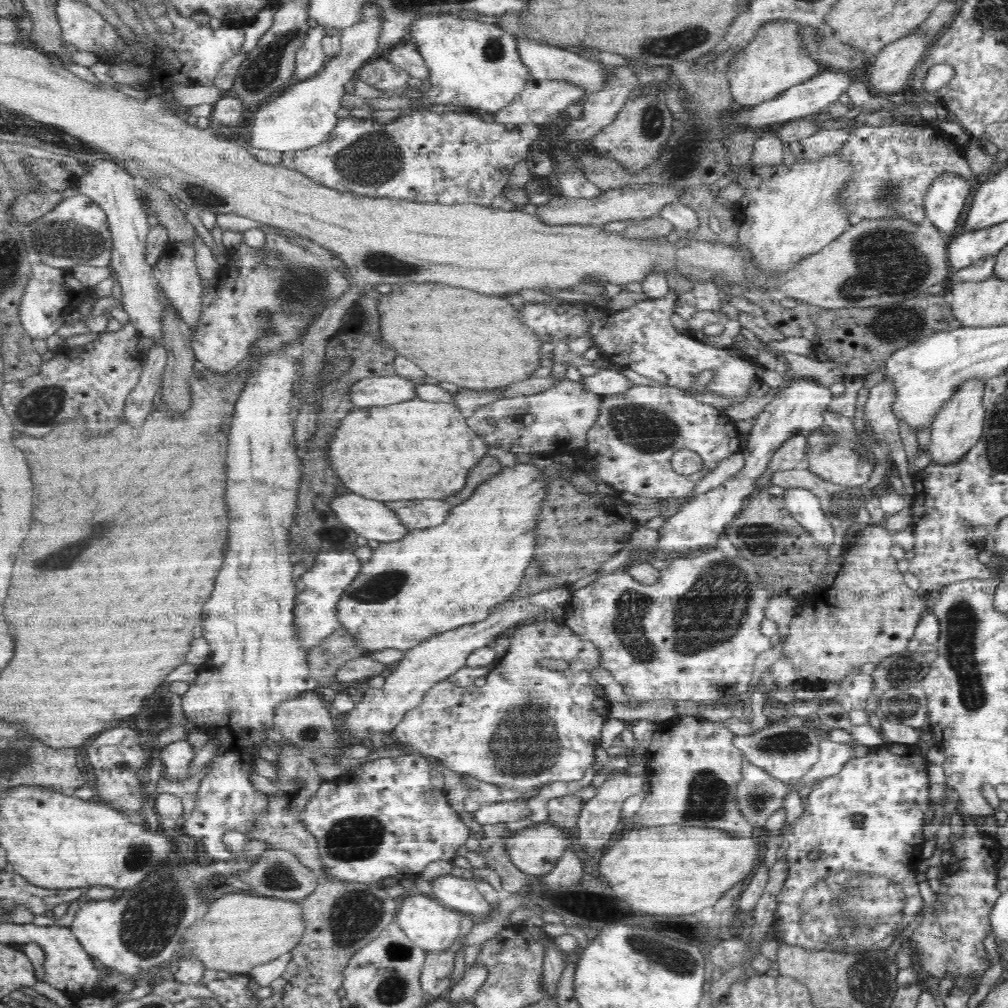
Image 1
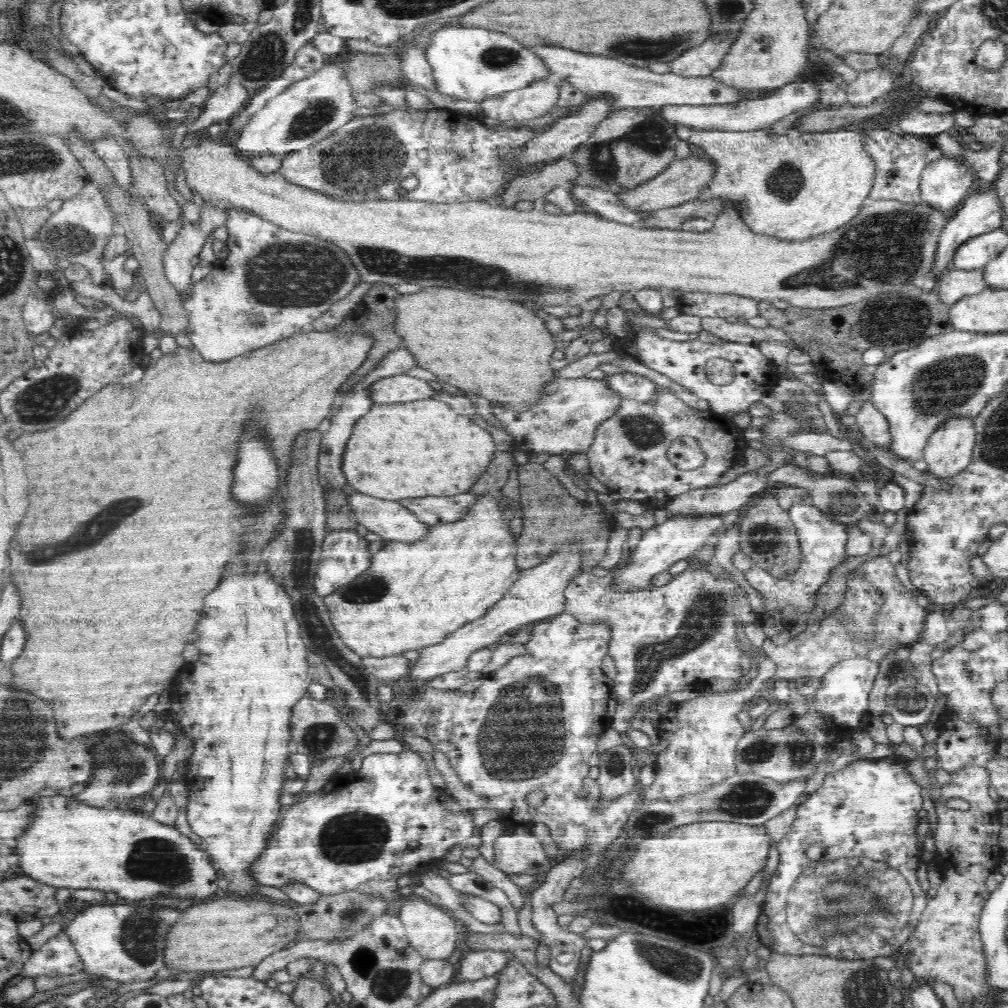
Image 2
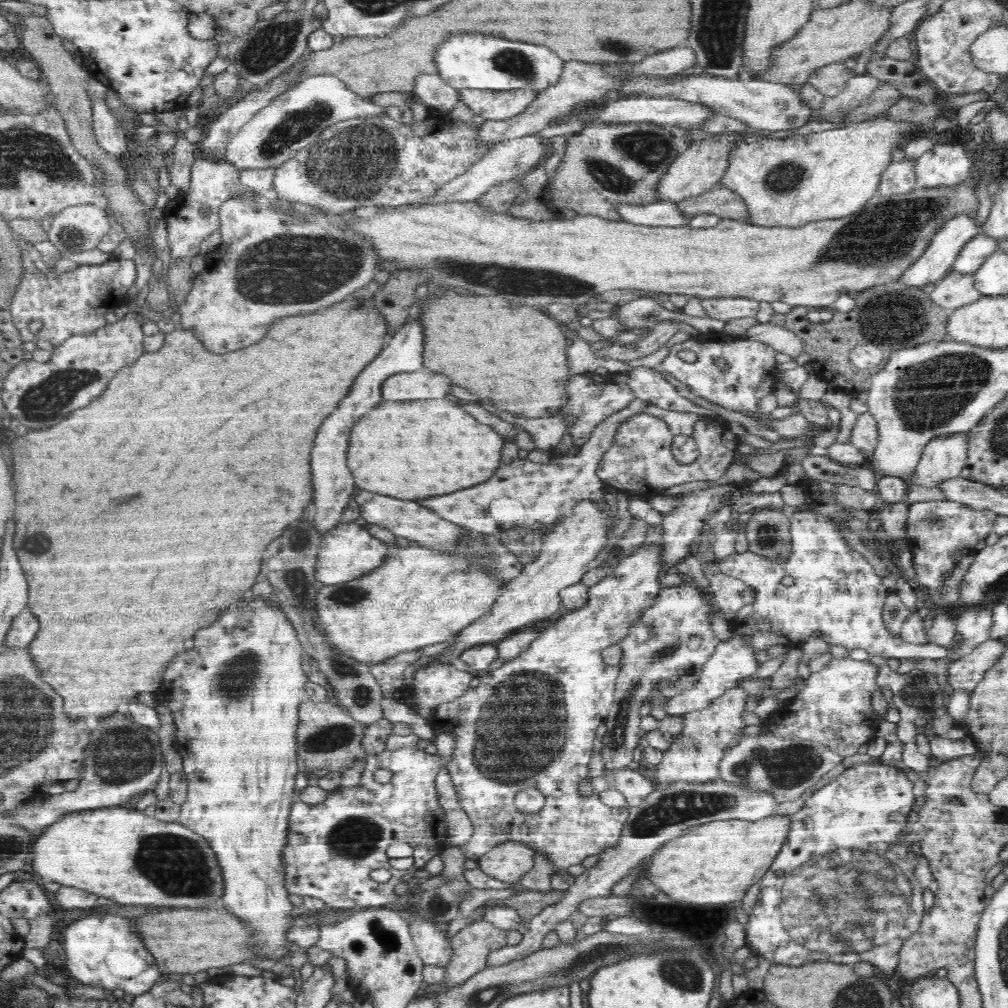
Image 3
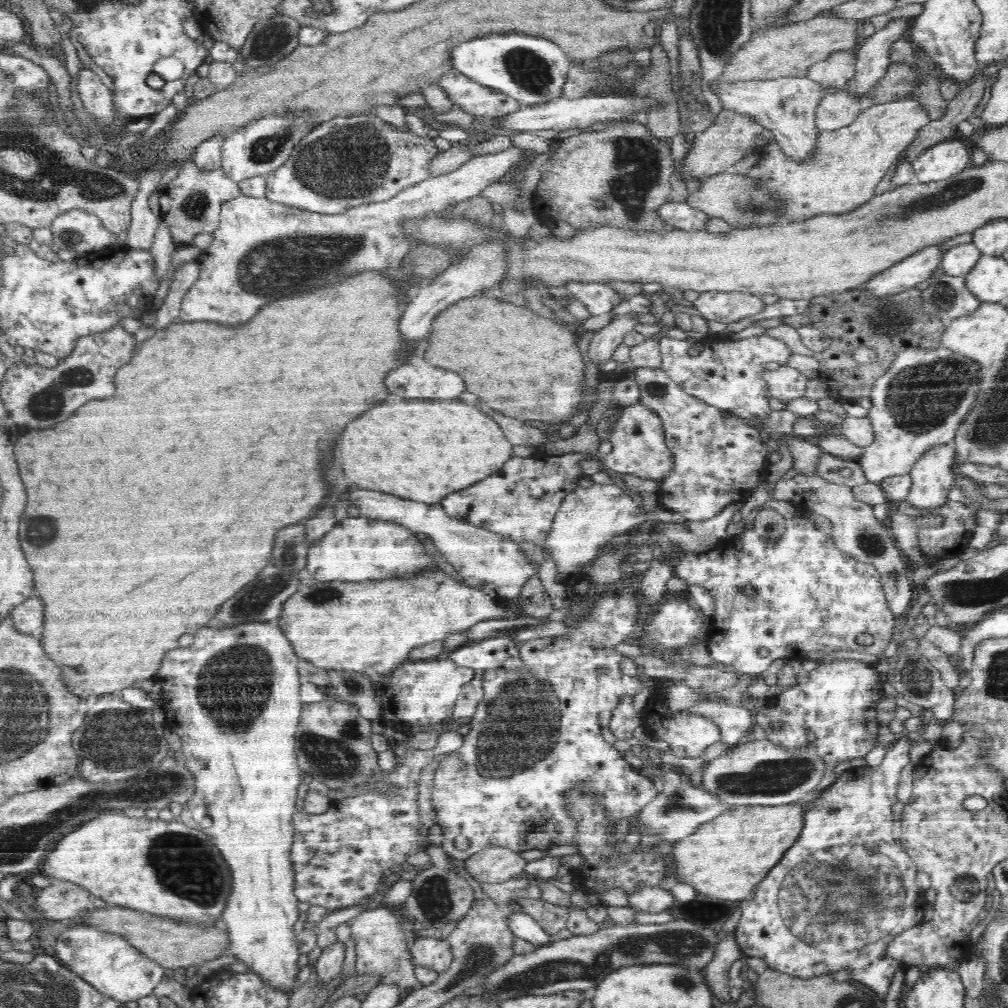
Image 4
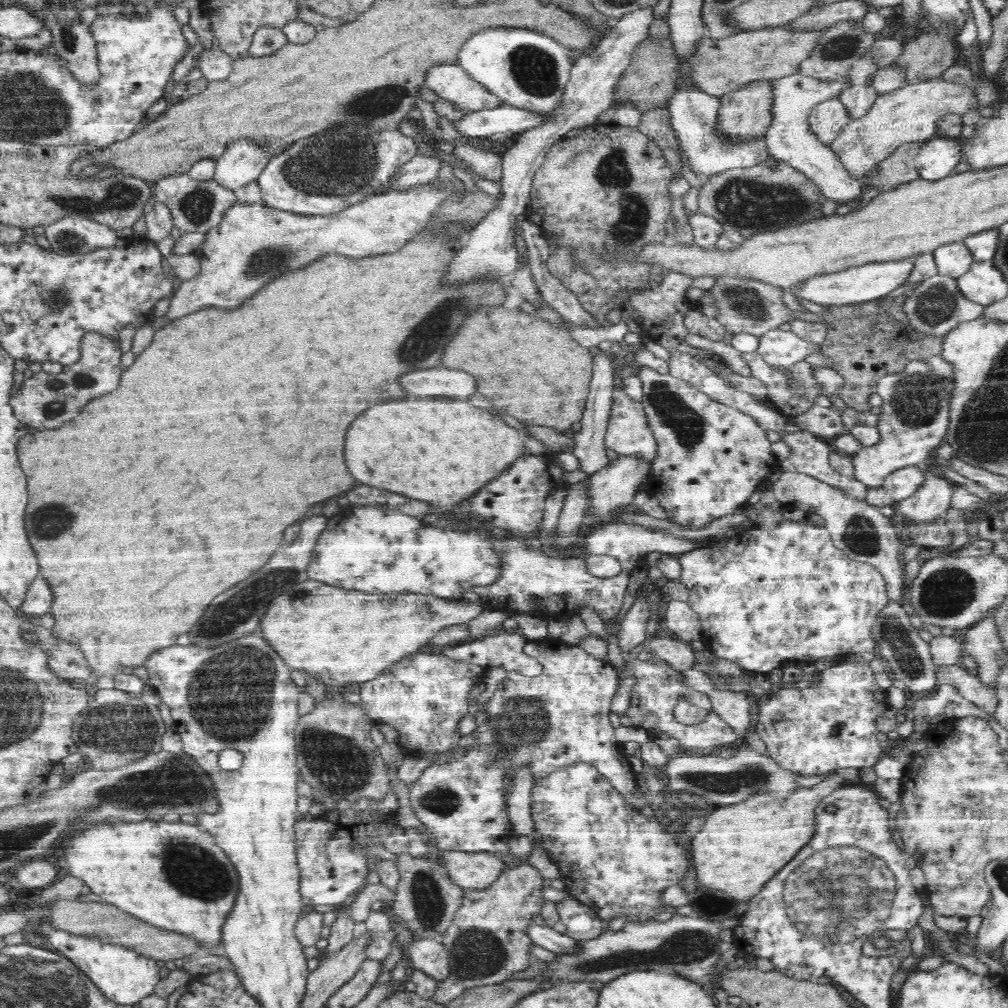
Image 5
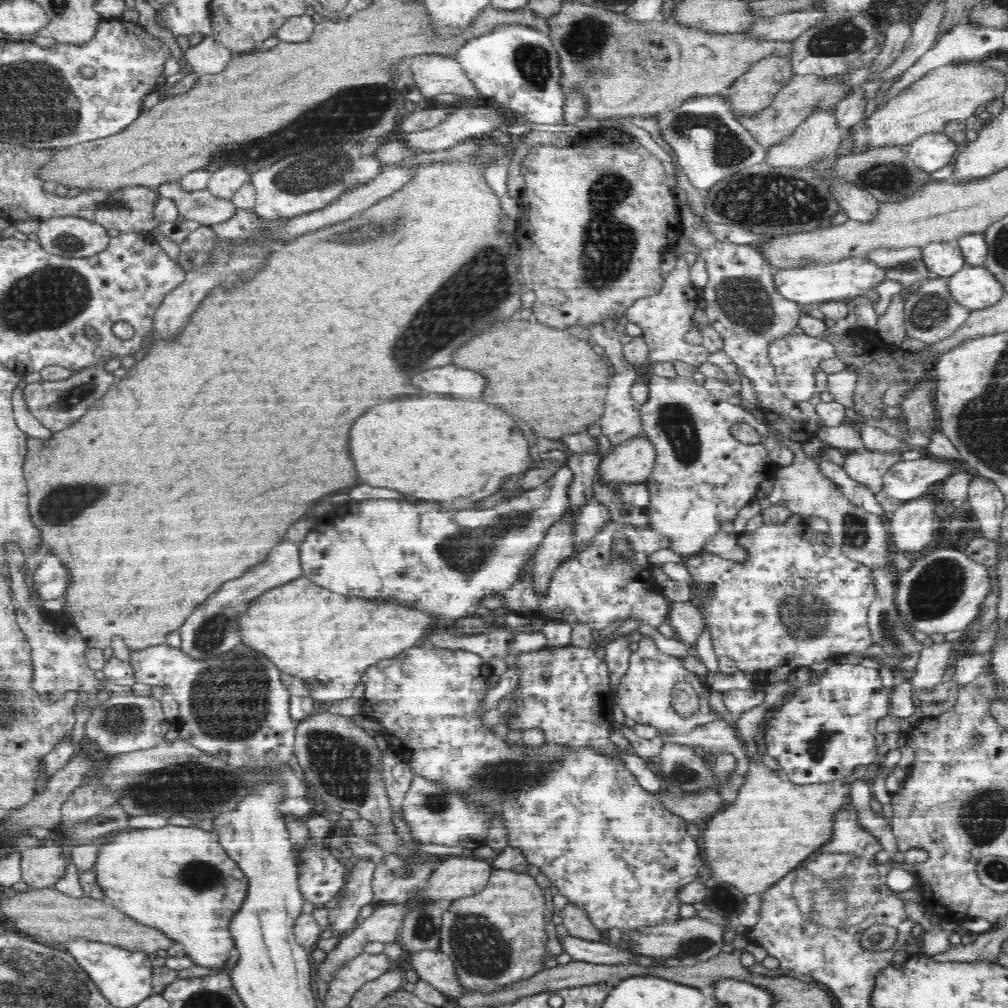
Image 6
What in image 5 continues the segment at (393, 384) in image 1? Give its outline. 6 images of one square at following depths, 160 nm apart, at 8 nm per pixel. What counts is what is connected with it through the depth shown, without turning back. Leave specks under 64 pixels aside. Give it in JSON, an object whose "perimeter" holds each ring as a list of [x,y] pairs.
{"perimeter":[[[422,368],[398,378],[400,386],[412,396],[448,396],[468,398],[476,392],[476,380],[460,370]]]}

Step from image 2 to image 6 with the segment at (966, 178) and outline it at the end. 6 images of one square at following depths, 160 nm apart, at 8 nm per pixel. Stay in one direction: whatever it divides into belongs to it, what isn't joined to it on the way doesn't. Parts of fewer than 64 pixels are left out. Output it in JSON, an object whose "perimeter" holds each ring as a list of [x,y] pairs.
{"perimeter":[[[929,133],[912,144],[902,146],[908,157],[921,171],[932,174],[955,161],[958,146],[946,134]]]}

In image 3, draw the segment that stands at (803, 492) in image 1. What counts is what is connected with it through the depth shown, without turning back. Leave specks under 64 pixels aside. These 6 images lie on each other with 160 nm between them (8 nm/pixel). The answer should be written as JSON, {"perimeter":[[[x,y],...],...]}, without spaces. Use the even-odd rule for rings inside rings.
{"perimeter":[[[797,510],[789,517],[790,530],[792,536],[792,556],[790,560],[784,560],[786,564],[780,570],[780,564],[772,562],[763,556],[758,556],[753,552],[745,551],[743,553],[734,552],[726,560],[716,562],[720,572],[725,575],[738,578],[751,589],[754,589],[755,598],[752,604],[748,604],[740,609],[734,620],[729,622],[733,637],[727,642],[721,642],[710,659],[706,660],[704,668],[701,670],[699,680],[693,688],[686,689],[682,694],[666,700],[665,710],[668,715],[684,716],[688,712],[700,711],[708,708],[708,705],[719,696],[724,694],[725,690],[736,687],[738,680],[749,677],[754,674],[760,666],[756,662],[756,652],[767,651],[771,646],[782,645],[785,647],[800,647],[814,634],[821,632],[822,637],[828,645],[838,645],[847,650],[864,649],[871,657],[882,657],[882,659],[942,659],[953,660],[957,655],[964,656],[972,653],[978,646],[991,643],[990,628],[993,625],[993,610],[983,609],[965,609],[955,620],[957,635],[959,639],[956,649],[936,644],[928,643],[922,646],[908,644],[904,642],[901,636],[894,637],[890,635],[884,625],[882,612],[886,598],[887,589],[883,586],[883,578],[876,575],[874,567],[862,557],[862,554],[854,551],[838,527],[813,511]],[[786,576],[794,578],[796,584],[793,586],[783,586],[782,579]]]}

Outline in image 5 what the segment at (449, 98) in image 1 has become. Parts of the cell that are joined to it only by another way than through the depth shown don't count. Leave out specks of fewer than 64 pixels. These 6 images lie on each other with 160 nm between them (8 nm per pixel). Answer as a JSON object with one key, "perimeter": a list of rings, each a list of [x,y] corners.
{"perimeter":[[[490,28],[472,35],[457,54],[460,65],[476,82],[484,85],[491,94],[500,97],[503,105],[528,110],[535,114],[552,114],[562,104],[567,82],[571,75],[569,49],[559,42],[532,30],[524,28]]]}

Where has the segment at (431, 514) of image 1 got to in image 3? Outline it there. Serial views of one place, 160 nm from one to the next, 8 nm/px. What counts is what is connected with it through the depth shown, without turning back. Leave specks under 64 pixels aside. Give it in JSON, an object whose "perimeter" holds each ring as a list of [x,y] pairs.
{"perimeter":[[[638,398],[634,399],[626,408],[623,408],[622,410],[618,410],[618,412],[614,412],[612,416],[608,416],[606,420],[602,420],[594,430],[592,430],[592,434],[590,434],[590,438],[588,438],[588,442],[582,446],[579,453],[576,455],[564,455],[562,457],[556,457],[553,458],[548,464],[543,463],[534,463],[532,461],[529,461],[528,459],[519,459],[518,456],[514,456],[512,458],[512,462],[510,464],[506,464],[506,466],[499,467],[498,470],[494,473],[494,476],[491,476],[488,480],[476,484],[472,486],[472,488],[468,488],[468,490],[460,490],[460,492],[452,492],[452,494],[448,494],[448,496],[430,496],[430,498],[422,498],[422,500],[416,500],[416,504],[420,504],[420,506],[426,506],[426,508],[430,508],[430,510],[434,514],[438,514],[440,518],[443,518],[444,520],[447,520],[448,522],[452,522],[454,524],[457,524],[458,526],[465,527],[466,529],[469,529],[472,532],[475,533],[481,533],[481,534],[489,534],[492,535],[495,532],[502,532],[503,530],[510,530],[511,528],[516,527],[522,527],[522,528],[528,528],[528,529],[534,529],[530,528],[530,526],[520,526],[520,524],[528,524],[528,522],[540,522],[539,528],[542,528],[542,526],[549,527],[550,525],[554,525],[556,522],[558,522],[563,517],[569,515],[572,511],[572,508],[576,506],[579,502],[582,502],[582,500],[602,500],[604,491],[602,491],[603,487],[606,486],[606,484],[600,480],[600,477],[596,474],[596,470],[598,468],[598,463],[601,461],[602,455],[610,448],[610,445],[612,444],[616,429],[618,428],[618,425],[620,423],[623,423],[625,420],[628,420],[631,416],[638,415],[638,414],[650,414],[652,416],[660,417],[660,419],[664,420],[666,424],[669,426],[670,430],[673,432],[674,436],[686,436],[687,438],[691,438],[693,434],[693,426],[698,422],[699,420],[702,420],[705,416],[691,413],[691,412],[674,412],[671,410],[666,410],[664,408],[658,408],[657,406],[654,406],[653,404],[650,404],[648,401],[643,401]]]}

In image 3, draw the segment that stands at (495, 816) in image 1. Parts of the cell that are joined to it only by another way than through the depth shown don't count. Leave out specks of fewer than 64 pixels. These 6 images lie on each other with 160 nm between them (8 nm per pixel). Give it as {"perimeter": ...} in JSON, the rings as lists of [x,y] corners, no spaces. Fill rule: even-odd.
{"perimeter":[[[417,746],[401,747],[393,751],[384,751],[365,758],[360,783],[357,786],[336,788],[330,791],[320,804],[310,805],[294,802],[290,807],[288,834],[282,850],[282,866],[286,878],[284,886],[290,894],[320,898],[330,909],[376,908],[396,900],[394,886],[400,882],[401,870],[390,866],[386,850],[396,842],[407,842],[414,851],[412,870],[422,869],[434,856],[445,848],[448,838],[448,822],[444,817],[444,808],[440,807],[440,796],[436,791],[434,779],[440,770],[442,759],[437,753],[431,755]],[[376,770],[390,770],[392,777],[382,784],[374,779]],[[372,870],[390,870],[391,879],[387,883],[378,883],[370,878]]]}

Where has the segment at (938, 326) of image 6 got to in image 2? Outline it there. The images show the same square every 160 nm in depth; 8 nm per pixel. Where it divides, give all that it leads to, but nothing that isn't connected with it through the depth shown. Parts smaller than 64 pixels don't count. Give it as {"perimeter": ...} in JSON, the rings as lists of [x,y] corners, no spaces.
{"perimeter":[[[950,267],[936,278],[935,288],[944,304],[952,306],[965,296],[972,296],[986,288],[984,269],[956,269]]]}

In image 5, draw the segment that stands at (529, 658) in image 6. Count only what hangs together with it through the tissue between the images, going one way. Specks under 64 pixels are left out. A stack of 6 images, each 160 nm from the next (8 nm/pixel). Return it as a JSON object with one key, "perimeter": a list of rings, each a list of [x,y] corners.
{"perimeter":[[[527,639],[523,652],[527,656],[536,659],[541,664],[543,668],[542,674],[540,674],[540,676],[528,677],[516,671],[507,671],[507,675],[497,685],[494,694],[492,694],[492,697],[487,701],[485,713],[488,714],[488,719],[481,726],[478,726],[478,728],[472,733],[476,739],[474,739],[471,748],[465,752],[464,756],[452,760],[451,763],[433,763],[433,765],[424,769],[419,778],[410,785],[412,788],[409,792],[408,802],[411,803],[413,810],[415,810],[415,815],[418,820],[420,820],[422,824],[425,824],[427,830],[437,838],[437,847],[440,851],[456,851],[464,853],[492,852],[499,856],[502,854],[509,854],[508,847],[503,844],[510,840],[510,838],[514,838],[514,832],[511,832],[512,823],[510,823],[508,816],[508,803],[506,802],[506,800],[509,799],[508,793],[506,793],[508,784],[506,784],[504,778],[506,778],[506,772],[514,775],[518,772],[518,768],[524,766],[524,764],[525,766],[529,766],[533,776],[533,784],[538,786],[540,780],[544,780],[544,778],[546,778],[548,774],[552,774],[554,770],[564,770],[564,768],[568,768],[568,766],[572,766],[572,764],[587,762],[588,764],[592,764],[592,766],[596,768],[602,776],[605,776],[612,783],[612,786],[622,794],[622,798],[630,804],[630,808],[634,808],[634,810],[642,810],[642,808],[646,808],[646,804],[649,802],[646,793],[642,792],[640,787],[638,787],[637,773],[632,769],[628,756],[624,753],[623,743],[617,741],[617,738],[615,737],[615,729],[612,728],[610,723],[610,704],[612,704],[612,698],[616,696],[618,686],[620,686],[620,678],[618,677],[616,670],[611,668],[609,662],[594,658],[594,656],[591,656],[588,652],[580,649],[578,645],[574,646],[564,644],[561,640],[550,640],[546,642],[545,639],[540,639],[538,642],[532,642]]]}

